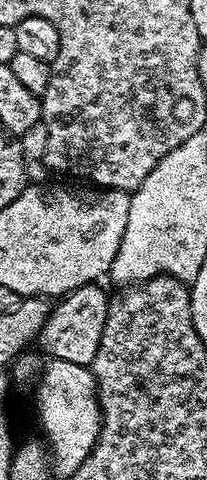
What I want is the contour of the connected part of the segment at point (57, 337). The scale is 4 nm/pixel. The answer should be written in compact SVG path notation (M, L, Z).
M99 283L82 285L52 304L51 314L45 319L45 327L41 327L37 338L37 345L48 353L48 358L88 367L93 363L97 347L101 347L101 331L105 331L109 300L109 293L101 286Z

